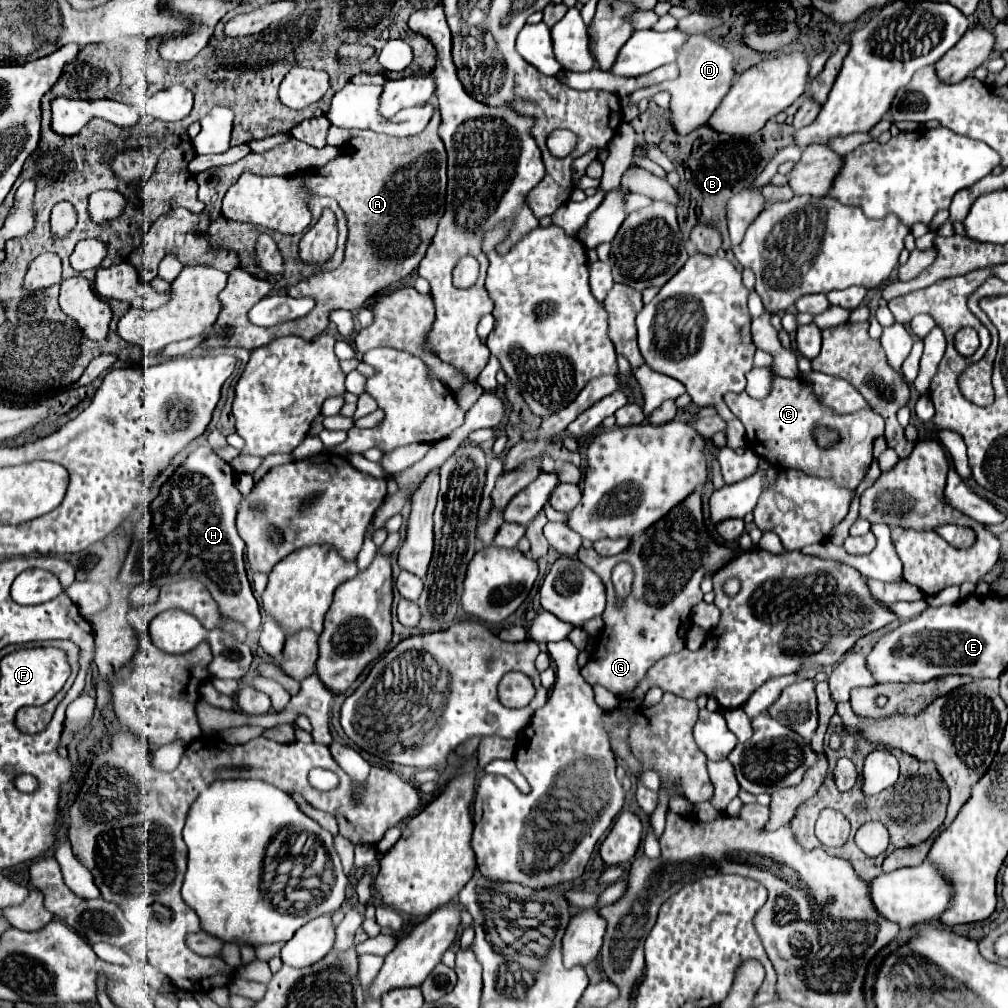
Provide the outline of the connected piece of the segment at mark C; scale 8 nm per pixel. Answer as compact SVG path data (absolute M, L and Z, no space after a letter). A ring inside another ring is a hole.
M772 379L772 391L764 399L754 399L746 391L724 395L724 403L746 427L748 447L762 459L766 459L776 469L798 469L806 475L834 475L836 483L856 489L858 483L870 469L872 463L872 443L884 435L884 419L868 409L856 415L832 415L816 403L816 395L802 379ZM828 427L840 435L840 443L830 447L820 447L816 443L816 429Z

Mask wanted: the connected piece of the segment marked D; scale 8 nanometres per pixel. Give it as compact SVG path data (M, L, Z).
M706 33L692 35L680 51L680 59L678 59L680 77L674 81L662 83L662 85L637 90L631 95L621 98L621 106L625 108L631 104L639 103L644 98L650 99L659 91L670 91L670 95L672 95L672 101L670 101L672 125L676 127L676 131L680 131L680 135L686 135L686 133L698 129L700 125L704 125L710 119L710 115L714 113L714 109L720 105L724 95L730 91L732 79L734 79L732 61L734 61L734 55L722 43L714 41Z

